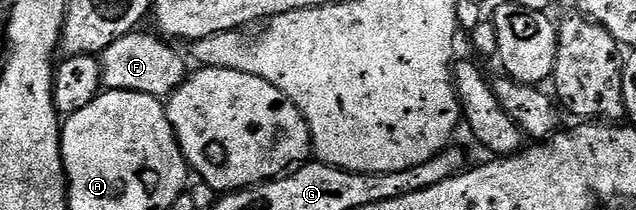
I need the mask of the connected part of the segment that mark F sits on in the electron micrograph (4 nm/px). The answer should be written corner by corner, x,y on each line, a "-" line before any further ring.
133,30
115,42
100,56
100,69
104,79
103,87
113,92
137,92
167,98
172,91
183,84
190,68
175,52
171,43
165,42
159,35

